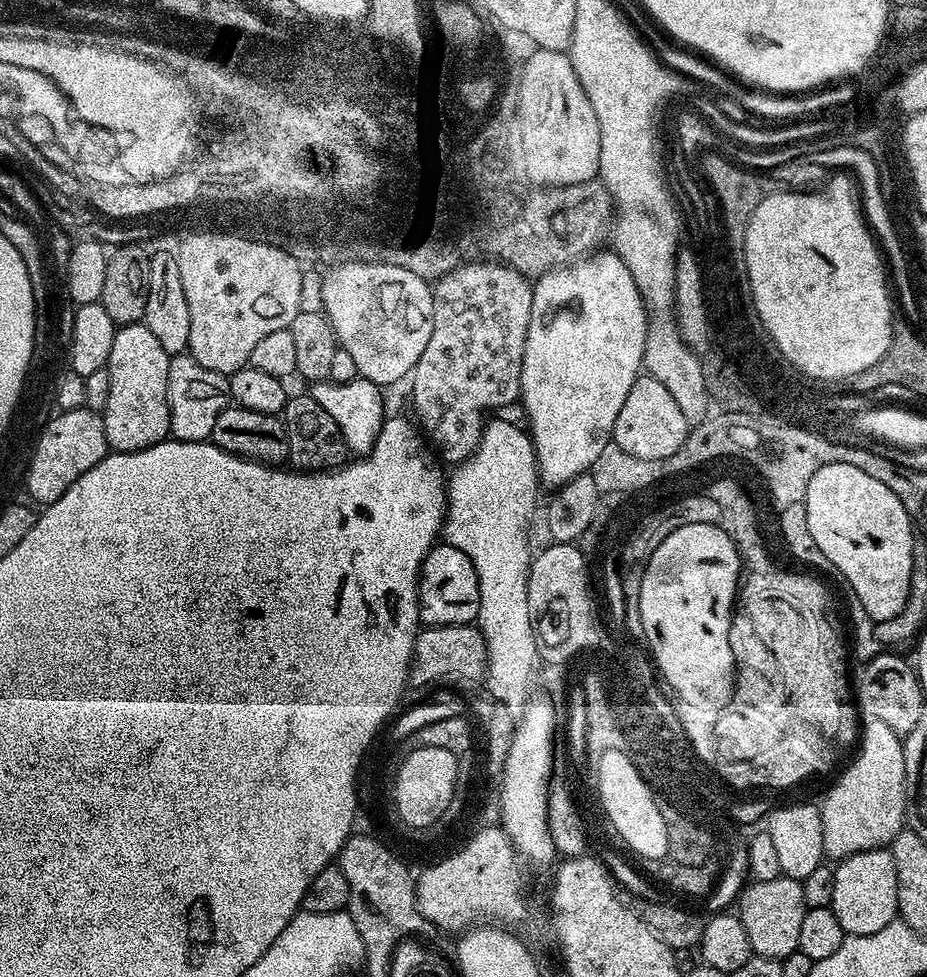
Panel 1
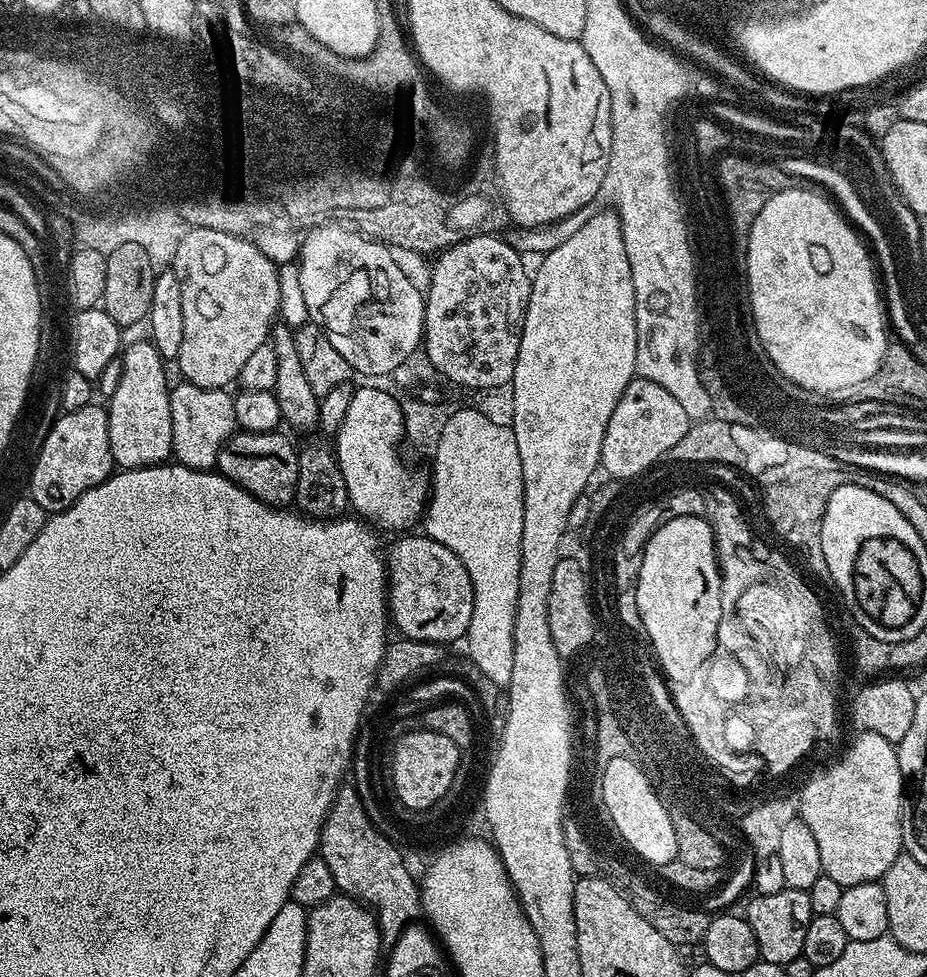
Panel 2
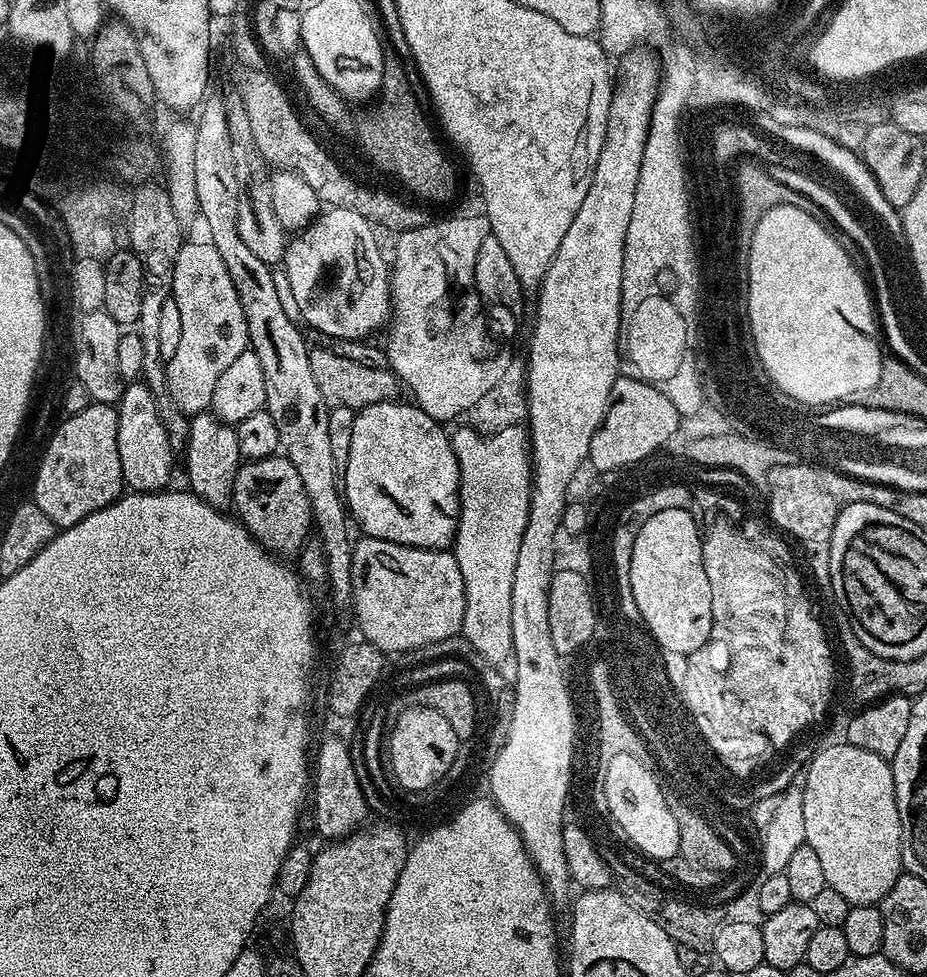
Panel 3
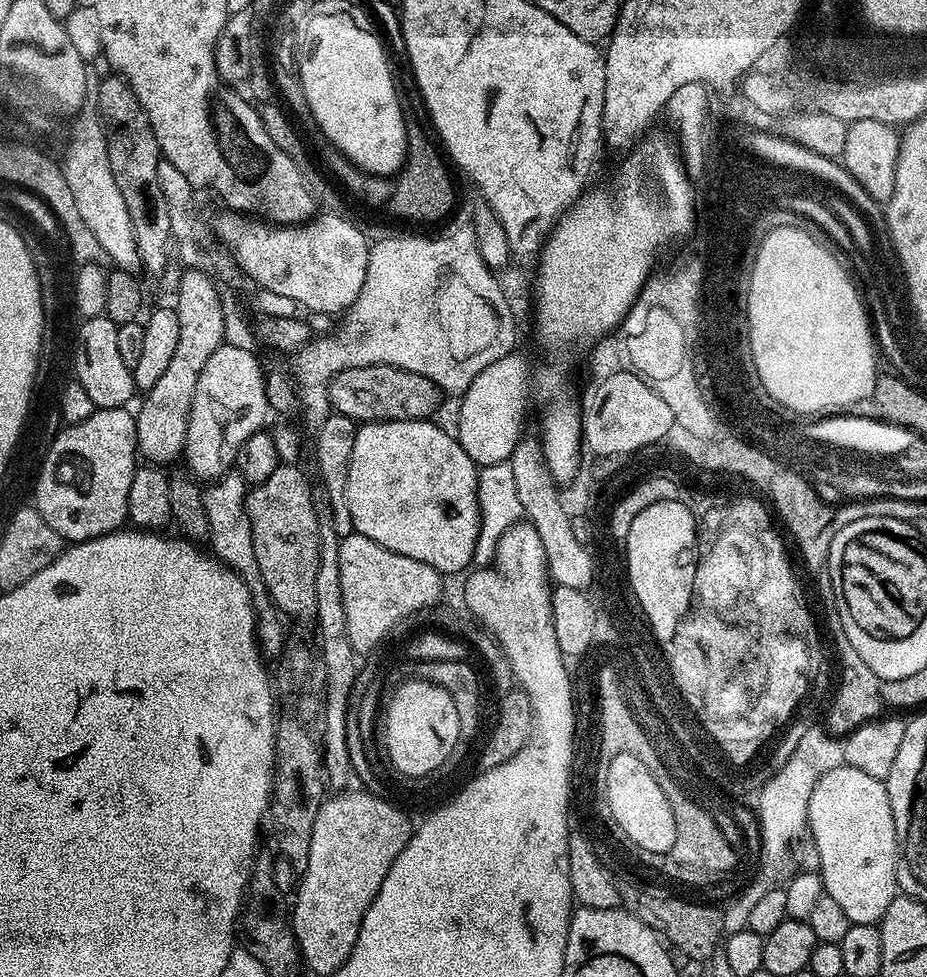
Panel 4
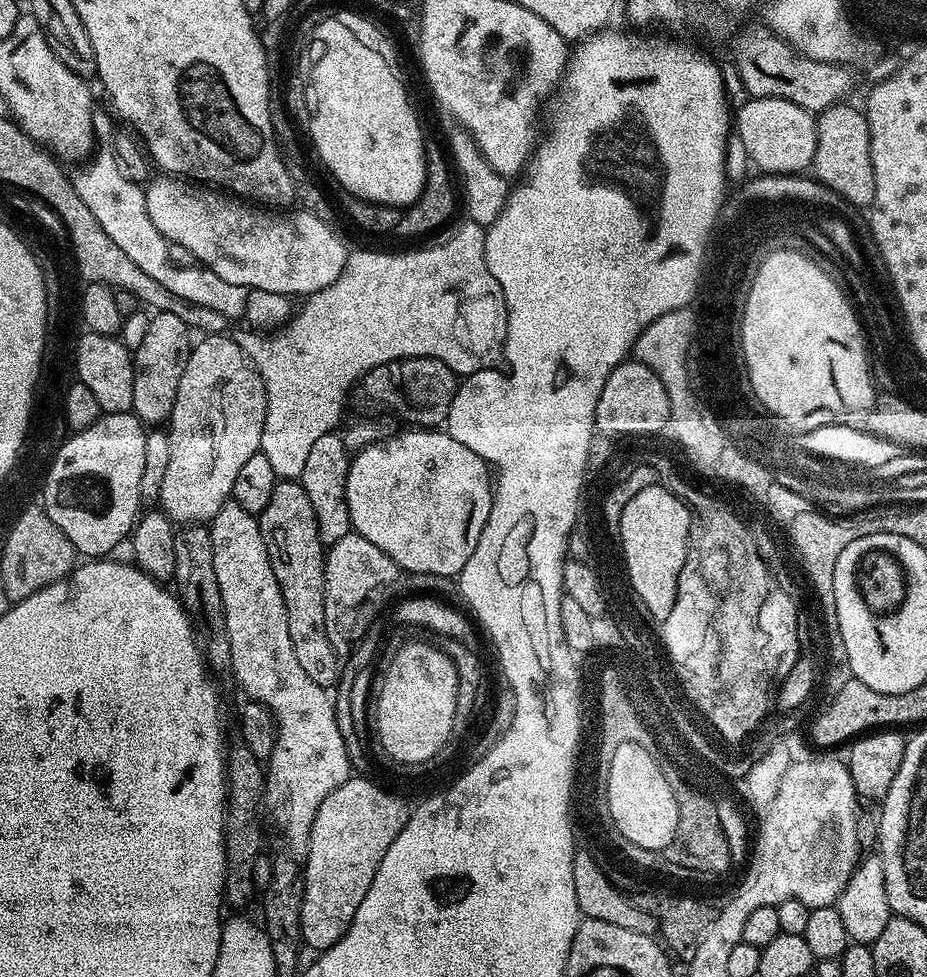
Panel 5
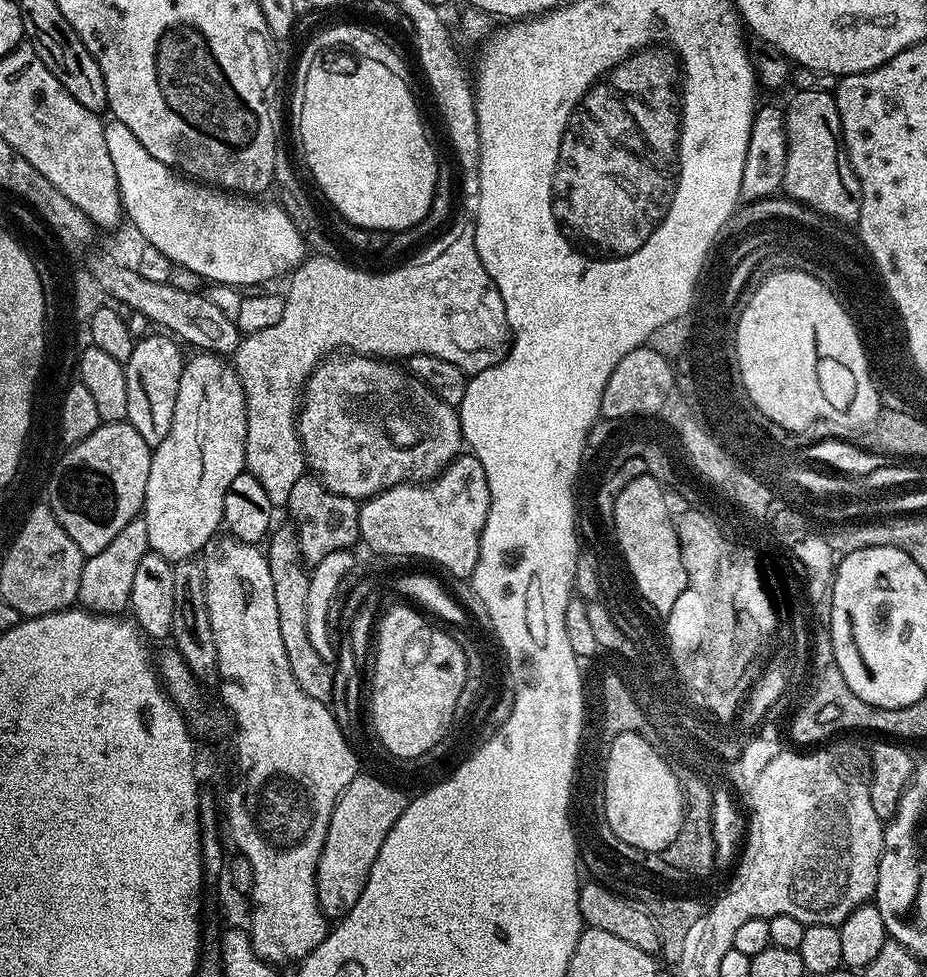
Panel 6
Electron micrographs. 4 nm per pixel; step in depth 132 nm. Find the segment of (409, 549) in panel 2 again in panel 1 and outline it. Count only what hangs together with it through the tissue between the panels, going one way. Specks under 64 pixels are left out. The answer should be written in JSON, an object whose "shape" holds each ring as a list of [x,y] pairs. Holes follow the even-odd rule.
{"shape":[[[437,542],[426,554],[420,567],[420,623],[433,624],[470,624],[475,621],[480,605],[478,578],[474,562],[454,546]]]}

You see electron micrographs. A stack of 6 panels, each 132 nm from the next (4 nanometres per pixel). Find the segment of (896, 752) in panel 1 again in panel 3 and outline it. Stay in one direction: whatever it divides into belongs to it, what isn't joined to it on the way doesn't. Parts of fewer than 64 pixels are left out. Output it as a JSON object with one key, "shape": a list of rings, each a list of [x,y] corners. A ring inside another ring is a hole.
{"shape":[[[844,744],[838,746],[821,747],[815,753],[812,759],[806,765],[806,775],[802,791],[804,801],[802,802],[802,816],[805,818],[805,838],[806,843],[818,854],[819,861],[822,862],[822,874],[826,874],[826,882],[829,888],[838,890],[842,898],[846,898],[849,906],[858,904],[879,905],[885,894],[894,886],[894,882],[902,874],[902,865],[900,863],[900,819],[898,818],[898,806],[896,805],[896,791],[894,790],[894,778],[892,777],[891,763],[885,757],[878,754],[870,754],[870,750],[862,750],[853,744]]]}

